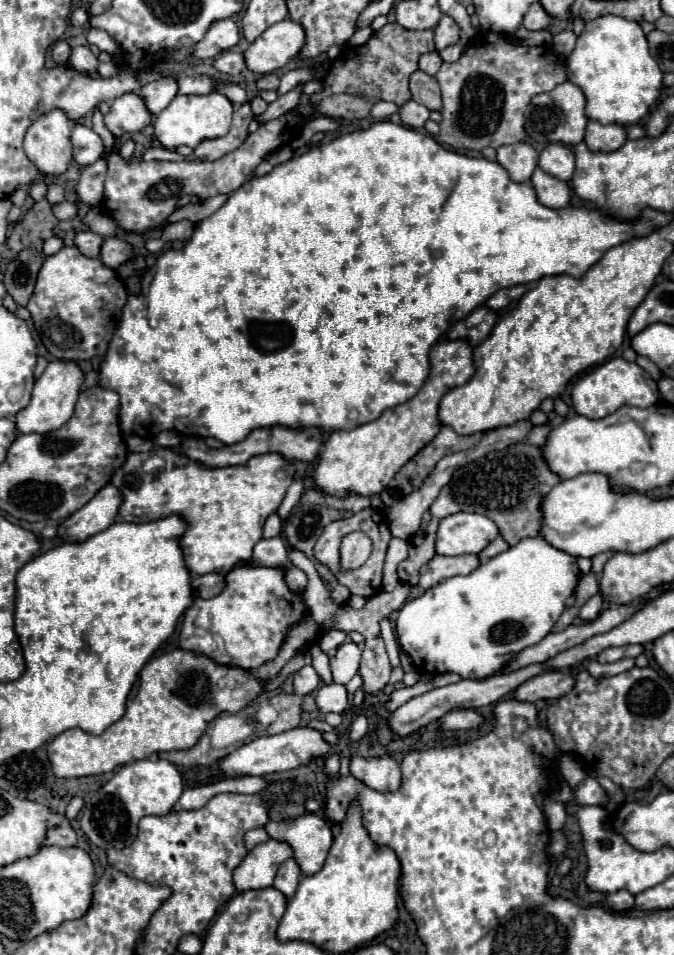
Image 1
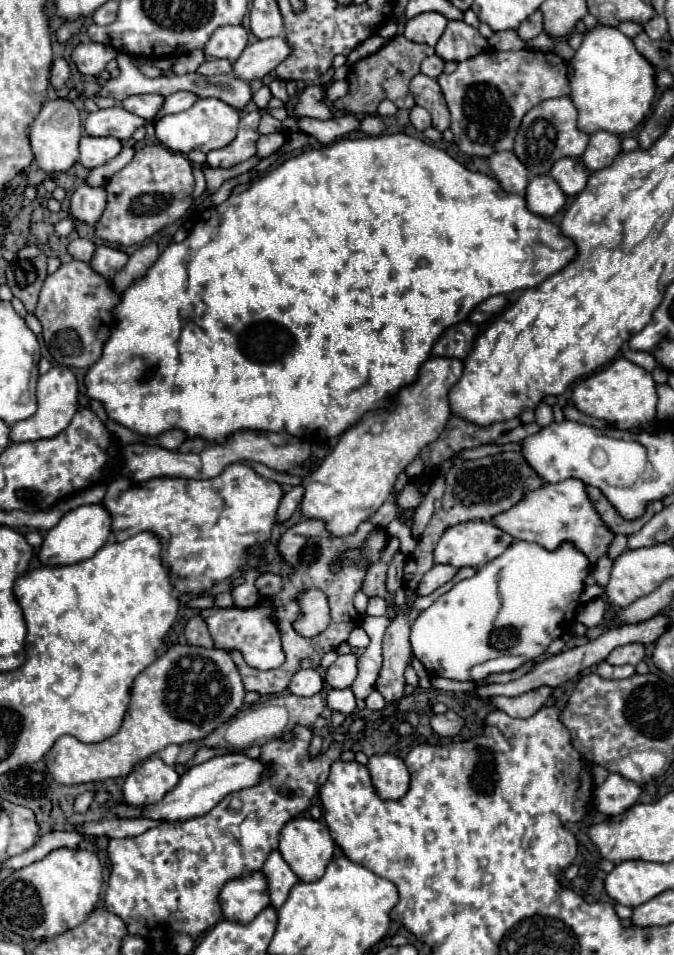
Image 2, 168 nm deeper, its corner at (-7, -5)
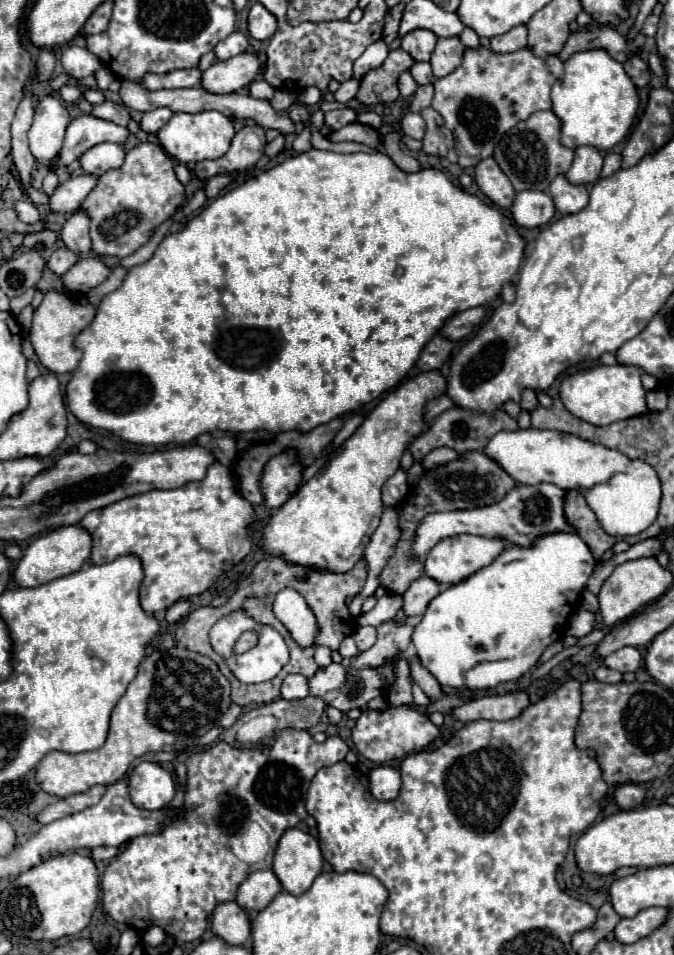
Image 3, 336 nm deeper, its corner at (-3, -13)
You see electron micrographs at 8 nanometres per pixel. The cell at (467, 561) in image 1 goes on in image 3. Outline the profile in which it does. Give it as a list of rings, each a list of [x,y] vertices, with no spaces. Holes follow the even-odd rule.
[[[420,576],[418,580],[414,580],[408,590],[402,594],[404,598],[404,614],[406,616],[422,616],[428,602],[440,592],[440,584],[434,582],[432,578],[428,576]]]

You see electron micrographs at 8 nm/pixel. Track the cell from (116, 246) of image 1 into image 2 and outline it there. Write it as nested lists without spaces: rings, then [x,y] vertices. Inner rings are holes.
[[[98,246],[90,266],[94,270],[98,270],[98,274],[102,274],[106,278],[114,278],[116,272],[122,266],[126,266],[126,262],[128,262],[128,254],[126,252],[122,252],[118,248],[112,248],[112,246]]]

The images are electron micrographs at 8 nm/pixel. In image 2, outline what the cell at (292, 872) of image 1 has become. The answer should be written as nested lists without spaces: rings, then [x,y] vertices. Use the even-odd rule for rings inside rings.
[[[272,850],[266,864],[264,864],[264,874],[268,878],[268,892],[270,892],[270,904],[274,908],[280,908],[294,884],[298,882],[298,876],[292,872],[292,868],[284,862],[278,850]]]

